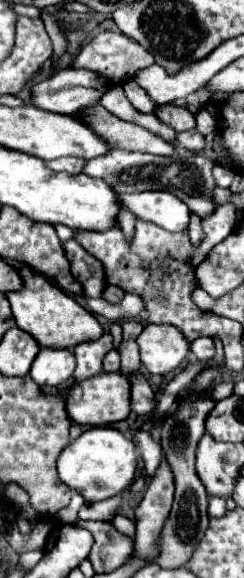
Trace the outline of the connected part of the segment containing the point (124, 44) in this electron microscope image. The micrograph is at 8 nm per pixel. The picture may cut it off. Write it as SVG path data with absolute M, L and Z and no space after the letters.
M104 31L96 35L88 45L82 47L74 61L74 67L98 71L112 83L124 83L128 71L144 69L154 63L154 57L138 47L130 37L114 31Z

